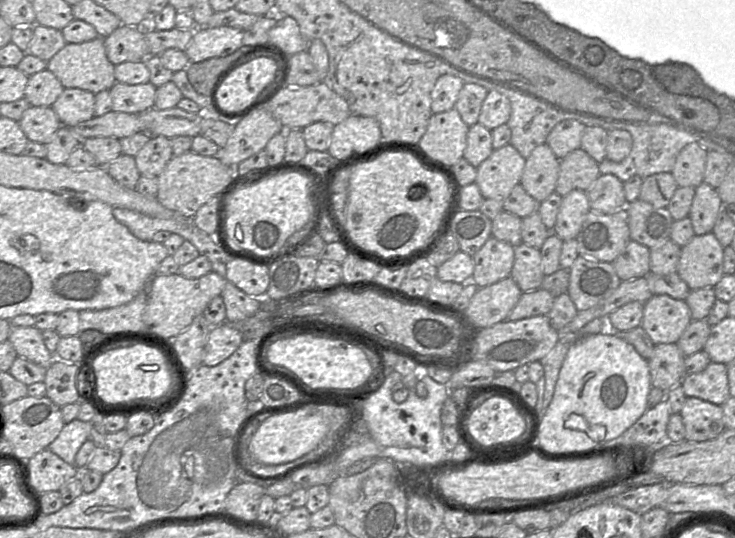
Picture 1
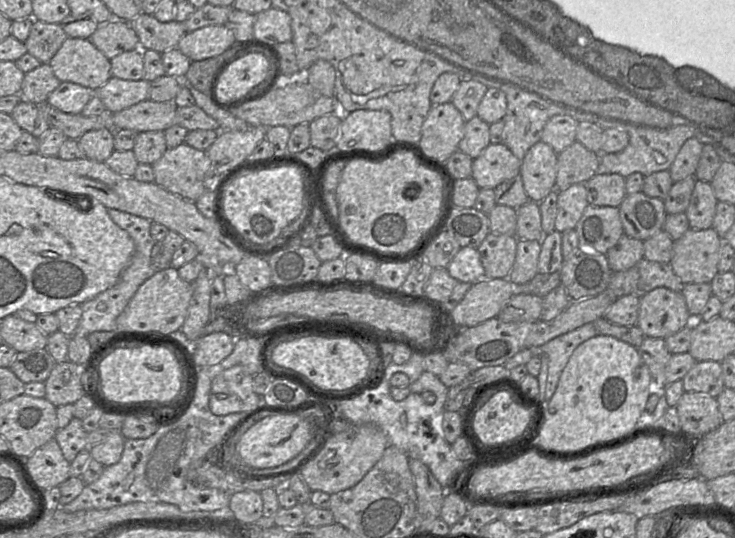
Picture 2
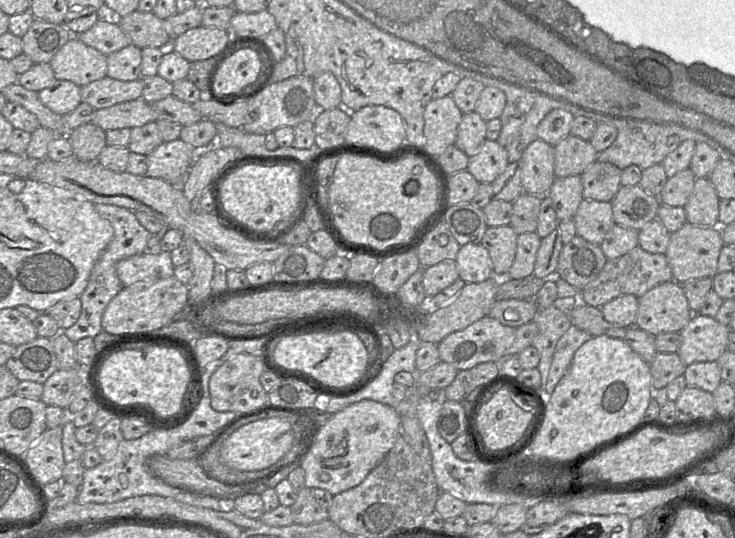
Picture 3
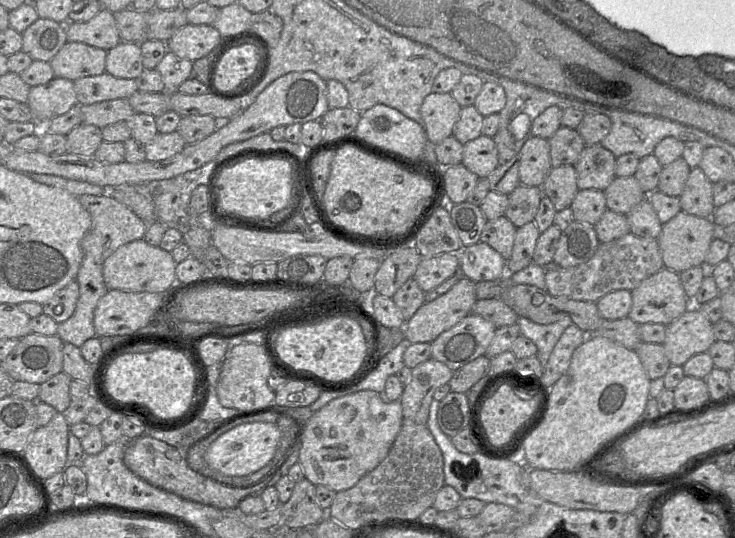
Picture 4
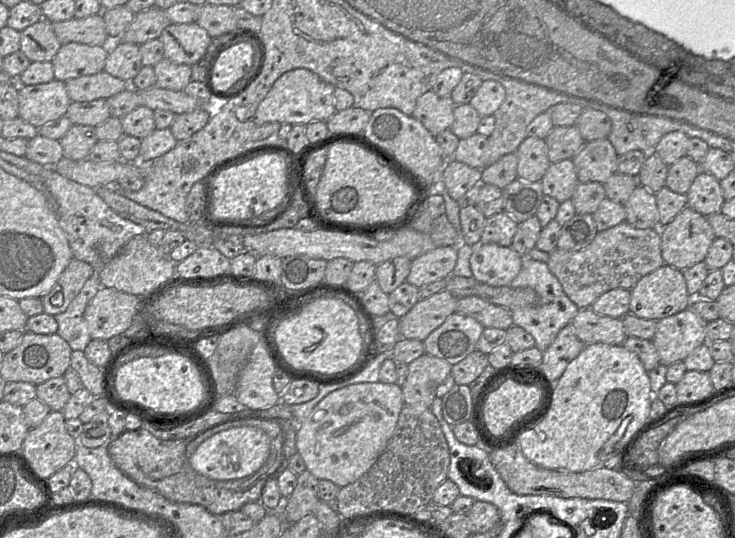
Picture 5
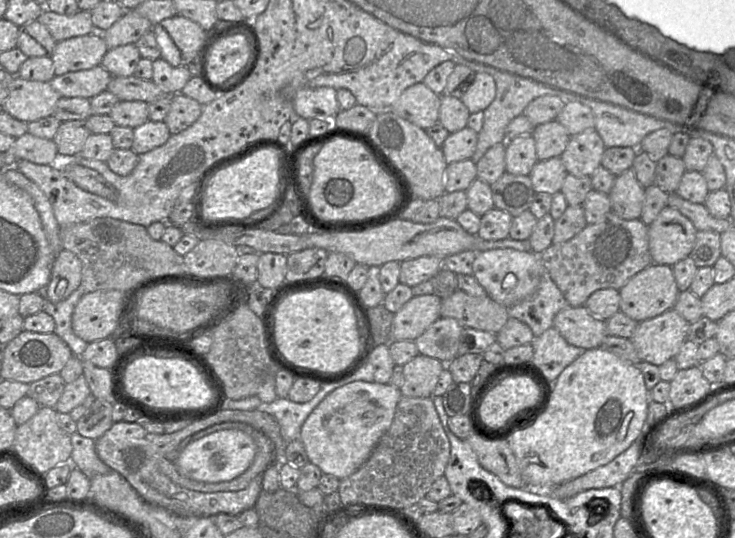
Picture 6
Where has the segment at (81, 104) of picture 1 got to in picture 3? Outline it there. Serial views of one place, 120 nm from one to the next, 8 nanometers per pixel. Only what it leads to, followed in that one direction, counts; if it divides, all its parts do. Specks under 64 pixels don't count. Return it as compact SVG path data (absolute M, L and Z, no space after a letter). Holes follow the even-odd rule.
M55 79L52 85L40 90L38 96L51 111L67 116L82 103L82 87Z

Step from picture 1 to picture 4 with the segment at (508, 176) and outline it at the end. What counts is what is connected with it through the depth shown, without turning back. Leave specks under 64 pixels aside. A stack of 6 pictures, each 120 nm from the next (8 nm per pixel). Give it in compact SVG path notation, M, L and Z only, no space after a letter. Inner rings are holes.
M480 135L463 148L462 164L479 179L486 179L499 166L499 154L492 137Z

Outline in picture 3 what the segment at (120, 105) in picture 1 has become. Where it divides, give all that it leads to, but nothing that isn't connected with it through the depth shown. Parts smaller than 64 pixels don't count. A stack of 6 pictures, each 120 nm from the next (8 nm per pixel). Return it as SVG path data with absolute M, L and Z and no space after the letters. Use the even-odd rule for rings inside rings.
M110 76L82 87L82 102L95 109L142 98L142 80L119 80Z

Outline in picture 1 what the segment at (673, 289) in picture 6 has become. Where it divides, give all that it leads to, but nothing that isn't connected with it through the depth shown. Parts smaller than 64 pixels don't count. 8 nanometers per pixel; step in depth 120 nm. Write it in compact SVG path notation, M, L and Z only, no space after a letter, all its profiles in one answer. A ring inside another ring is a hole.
M653 294L643 304L641 327L654 345L676 344L692 320L685 300Z

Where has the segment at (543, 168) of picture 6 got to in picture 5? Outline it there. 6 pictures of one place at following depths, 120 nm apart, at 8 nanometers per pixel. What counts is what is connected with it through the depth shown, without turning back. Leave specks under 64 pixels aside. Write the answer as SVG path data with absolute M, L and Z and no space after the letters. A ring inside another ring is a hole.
M572 159L550 163L540 183L543 194L559 203L571 199L579 183Z

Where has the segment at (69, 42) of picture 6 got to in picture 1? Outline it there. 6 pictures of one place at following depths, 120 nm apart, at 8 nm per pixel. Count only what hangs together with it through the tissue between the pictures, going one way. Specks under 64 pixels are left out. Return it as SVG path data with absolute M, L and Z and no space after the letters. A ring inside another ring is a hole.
M104 38L85 43L67 43L48 62L47 69L51 71L65 88L78 88L97 94L110 90L116 83L115 65L108 59Z

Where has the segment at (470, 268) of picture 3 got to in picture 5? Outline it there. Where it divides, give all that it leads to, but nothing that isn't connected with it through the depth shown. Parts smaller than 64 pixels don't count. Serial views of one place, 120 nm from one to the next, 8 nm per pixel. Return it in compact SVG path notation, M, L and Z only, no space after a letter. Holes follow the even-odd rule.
M480 243L470 257L473 278L490 286L510 286L522 268L522 256L511 246Z

